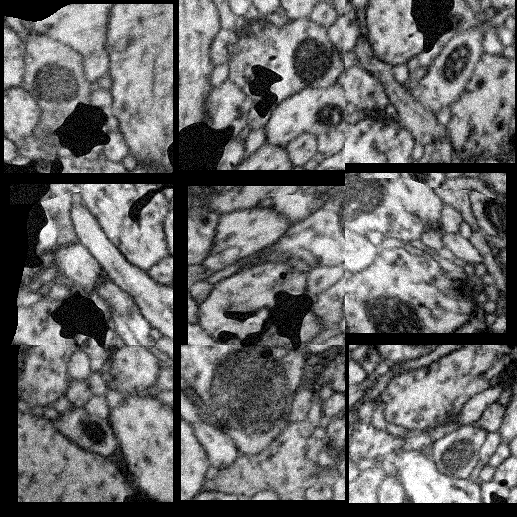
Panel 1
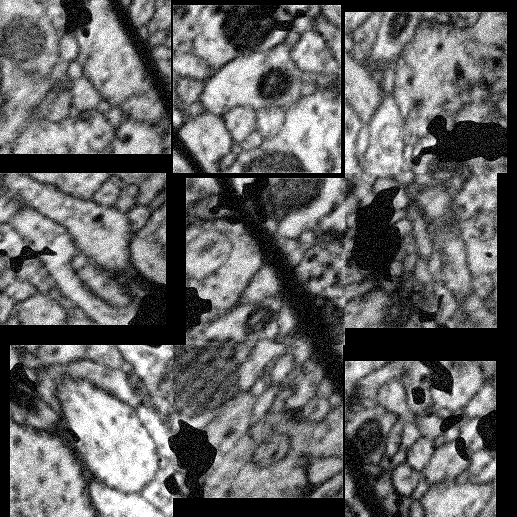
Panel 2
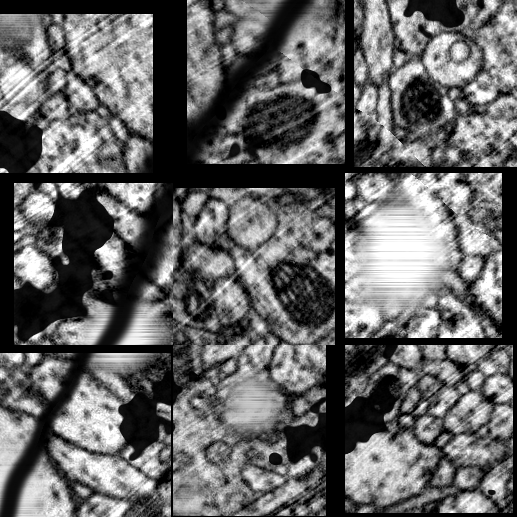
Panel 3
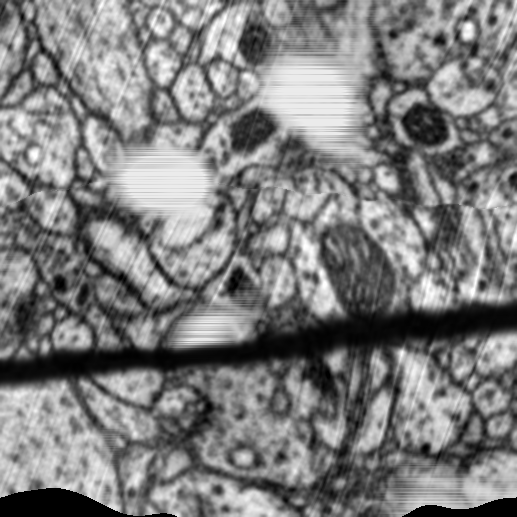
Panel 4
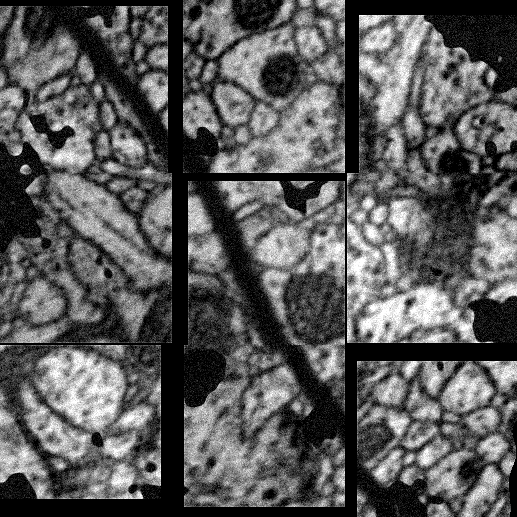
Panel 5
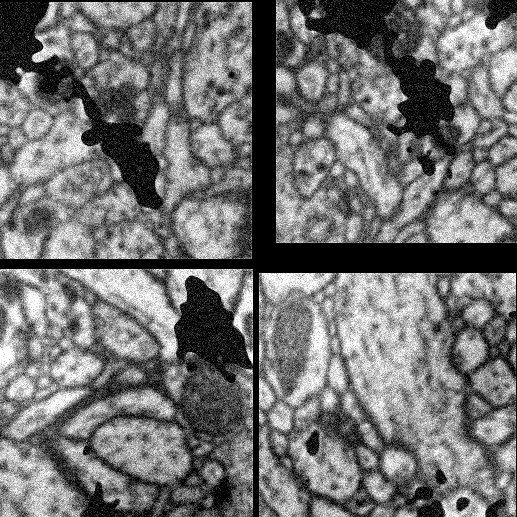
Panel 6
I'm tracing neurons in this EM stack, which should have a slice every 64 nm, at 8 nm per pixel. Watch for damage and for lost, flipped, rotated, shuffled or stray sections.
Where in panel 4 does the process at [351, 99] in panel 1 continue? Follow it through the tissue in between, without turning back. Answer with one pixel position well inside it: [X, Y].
[277, 12]

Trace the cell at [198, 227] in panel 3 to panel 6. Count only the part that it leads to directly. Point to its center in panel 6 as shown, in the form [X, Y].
[21, 242]

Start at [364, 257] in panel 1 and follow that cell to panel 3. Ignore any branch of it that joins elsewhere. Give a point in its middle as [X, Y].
[251, 221]

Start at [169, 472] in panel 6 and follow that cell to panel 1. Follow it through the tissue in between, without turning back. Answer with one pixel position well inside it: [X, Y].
[167, 458]

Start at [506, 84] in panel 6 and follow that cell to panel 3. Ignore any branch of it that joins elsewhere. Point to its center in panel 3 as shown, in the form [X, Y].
[421, 331]

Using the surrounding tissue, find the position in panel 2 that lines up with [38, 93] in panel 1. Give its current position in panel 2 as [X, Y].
[4, 49]

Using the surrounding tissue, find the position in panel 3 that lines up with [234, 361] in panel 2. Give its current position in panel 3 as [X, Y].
[189, 347]

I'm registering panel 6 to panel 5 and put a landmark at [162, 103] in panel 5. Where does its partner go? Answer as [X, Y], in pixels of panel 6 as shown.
[477, 364]

